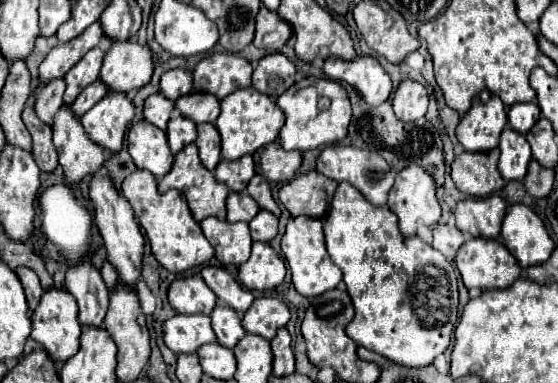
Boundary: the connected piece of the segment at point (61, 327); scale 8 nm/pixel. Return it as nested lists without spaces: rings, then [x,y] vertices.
[[[56,288],[44,292],[38,308],[34,310],[32,316],[32,334],[30,338],[36,340],[38,344],[44,346],[44,350],[48,352],[48,356],[52,358],[54,364],[64,364],[70,356],[74,356],[78,352],[80,346],[80,322],[78,322],[78,306],[74,304],[74,296],[70,296],[68,292],[60,292]]]

